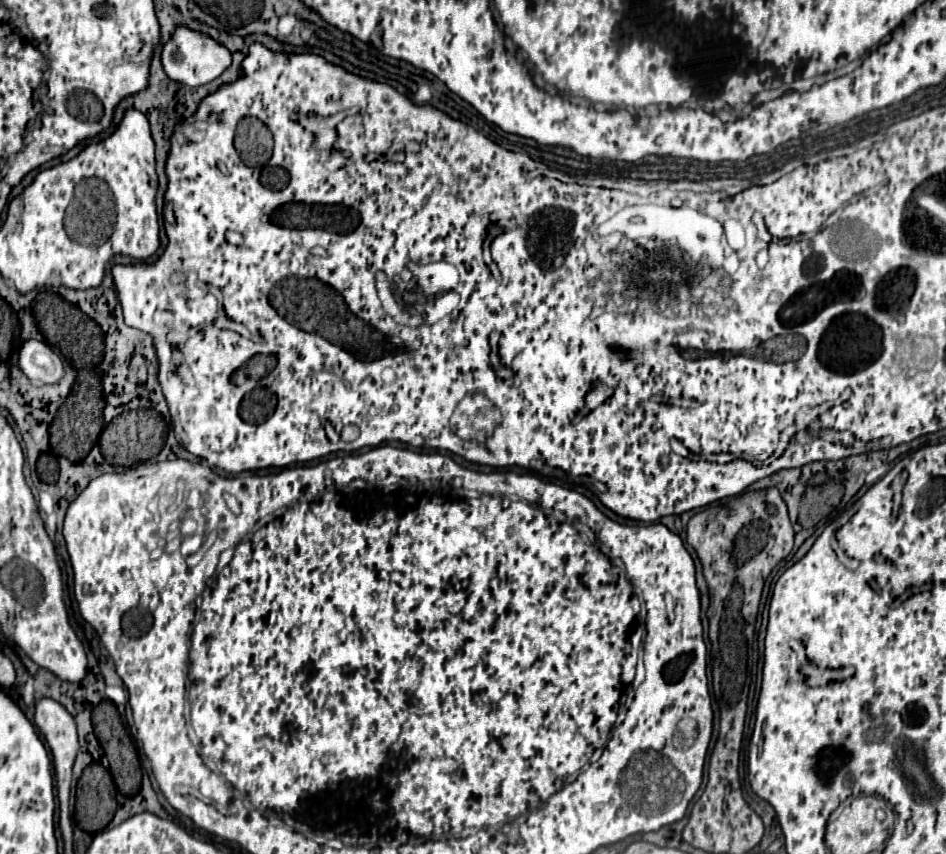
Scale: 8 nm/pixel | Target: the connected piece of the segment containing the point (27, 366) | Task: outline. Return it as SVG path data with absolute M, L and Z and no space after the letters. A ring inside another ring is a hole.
M28 339L20 345L18 365L32 383L56 383L62 375L60 357L44 341L36 339Z

